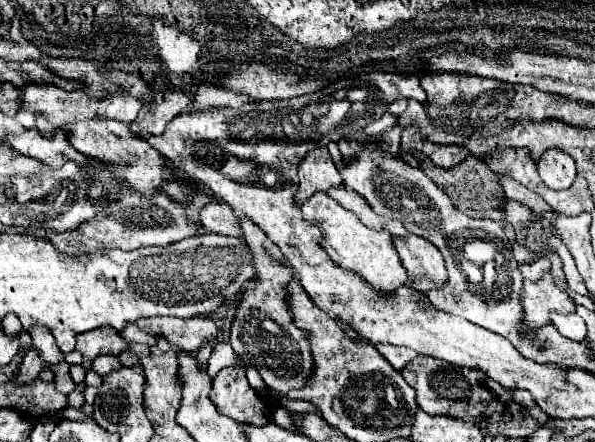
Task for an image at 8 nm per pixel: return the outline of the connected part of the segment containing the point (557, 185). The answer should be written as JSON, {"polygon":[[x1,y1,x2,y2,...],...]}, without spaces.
{"polygon":[[545,152,537,164,541,182,551,190,565,190,575,182,573,158,565,152]]}

